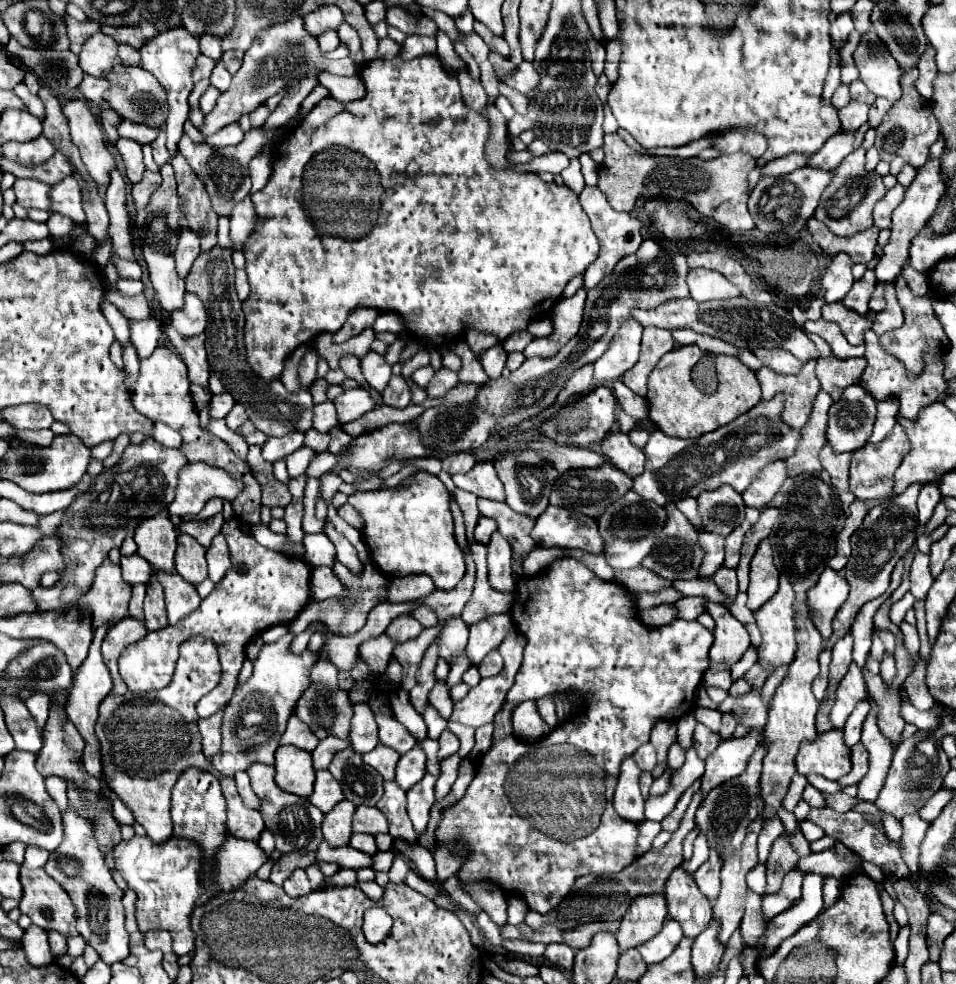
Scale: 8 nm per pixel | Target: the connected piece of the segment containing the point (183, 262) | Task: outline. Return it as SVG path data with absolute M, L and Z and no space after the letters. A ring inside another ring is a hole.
M184 229L180 235L180 243L174 251L174 259L176 259L176 271L182 279L188 277L194 259L200 255L200 237L196 237L196 233L192 233L190 229Z

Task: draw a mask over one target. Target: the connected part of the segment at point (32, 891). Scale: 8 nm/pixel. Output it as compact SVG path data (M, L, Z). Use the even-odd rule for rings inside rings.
M22 867L22 885L24 895L20 899L20 911L32 919L32 923L58 931L62 935L78 935L74 907L68 893L54 881L44 875L44 869L26 869Z

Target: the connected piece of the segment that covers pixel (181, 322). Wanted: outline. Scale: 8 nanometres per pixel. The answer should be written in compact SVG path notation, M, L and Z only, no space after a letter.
M186 293L186 305L180 311L174 311L170 315L172 325L176 327L176 331L182 337L192 337L198 335L206 329L208 323L208 313L204 309L204 305L200 303L200 299L192 293Z

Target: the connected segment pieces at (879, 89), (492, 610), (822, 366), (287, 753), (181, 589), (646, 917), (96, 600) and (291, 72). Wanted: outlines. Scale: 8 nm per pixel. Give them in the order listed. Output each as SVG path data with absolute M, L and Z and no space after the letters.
M860 43L854 51L854 63L860 71L862 83L876 95L888 101L900 99L902 69L884 45Z
M472 539L472 557L476 563L476 581L470 601L464 605L462 617L468 625L474 625L476 621L488 619L490 615L506 613L512 603L512 593L500 593L492 591L486 575L486 545Z
M811 333L807 335L820 351L820 359L816 361L816 375L822 383L822 389L832 399L840 399L844 387L850 387L852 383L860 383L862 371L867 365L865 357L838 359L821 337Z
M282 745L276 751L276 783L288 793L310 797L314 787L312 755L304 749Z
M156 571L156 577L162 583L162 589L166 595L166 611L168 611L170 625L176 625L180 617L196 611L202 599L196 593L194 585L188 585L178 573Z
M664 891L650 895L636 895L626 915L622 917L622 925L616 933L620 949L626 951L652 939L664 925L666 917L668 917L668 905Z
M108 557L96 567L94 581L84 593L80 607L90 609L92 625L100 627L106 621L120 621L128 613L128 599L132 591L130 585L122 579L120 565Z
M292 17L286 23L276 23L272 27L266 27L258 33L256 41L252 43L252 47L246 51L244 61L240 71L232 77L232 83L228 87L228 91L224 91L218 101L216 107L206 115L204 125L200 127L202 135L212 135L218 129L238 121L242 115L252 113L258 105L262 105L268 97L276 95L278 91L282 91L290 81L304 77L308 71L318 69L318 71L326 71L332 75L346 75L352 77L358 73L354 61L350 57L346 59L328 59L324 57L324 53L318 47L318 41L314 35L310 35L304 27L304 19L302 17Z

